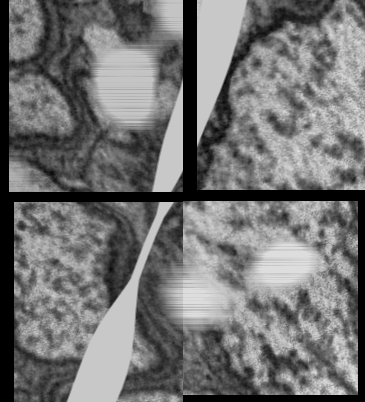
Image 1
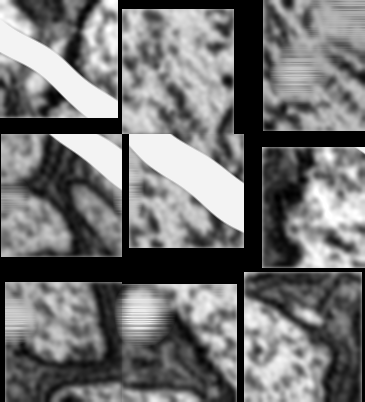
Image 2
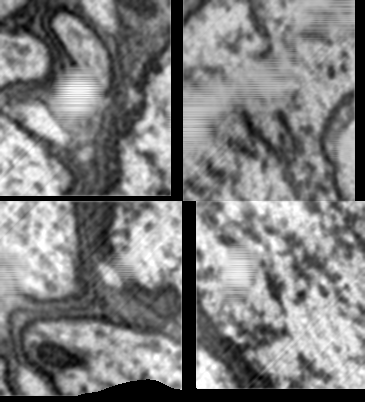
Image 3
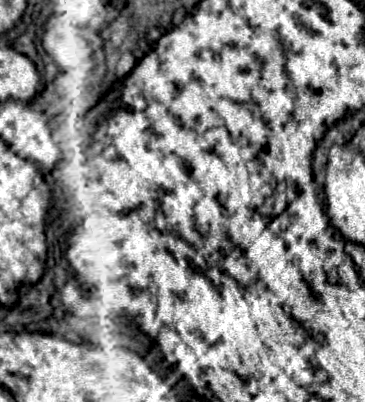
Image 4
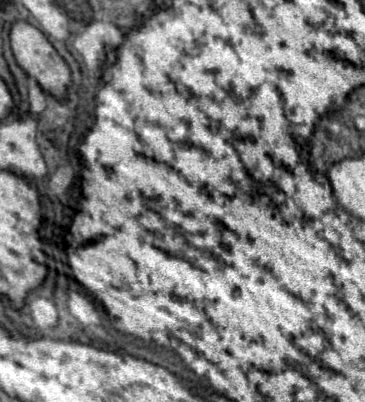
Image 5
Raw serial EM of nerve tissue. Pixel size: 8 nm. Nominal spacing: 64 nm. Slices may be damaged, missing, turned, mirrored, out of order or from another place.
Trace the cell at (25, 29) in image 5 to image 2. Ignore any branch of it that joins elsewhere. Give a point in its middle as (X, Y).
(105, 221)

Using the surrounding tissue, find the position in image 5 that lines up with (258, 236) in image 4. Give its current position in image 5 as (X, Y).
(266, 231)

